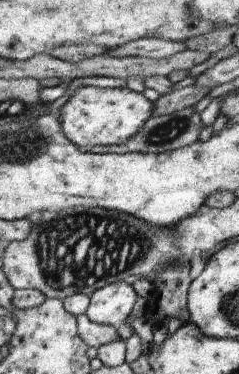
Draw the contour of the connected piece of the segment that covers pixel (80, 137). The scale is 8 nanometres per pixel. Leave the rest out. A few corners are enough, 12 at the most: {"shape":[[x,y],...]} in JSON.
{"shape":[[85,86],[60,116],[81,147],[123,145],[155,115],[133,89]]}

